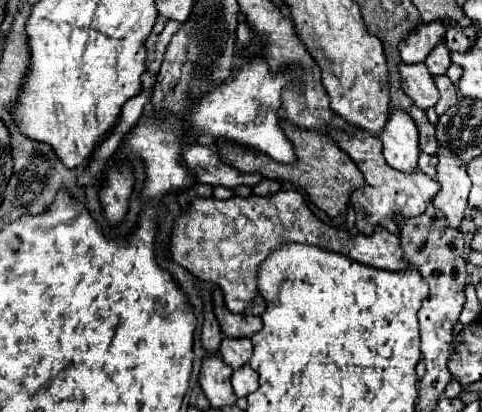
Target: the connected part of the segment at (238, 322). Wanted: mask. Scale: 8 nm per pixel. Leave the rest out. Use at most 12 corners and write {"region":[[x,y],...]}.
{"region":[[212,292],[214,314],[228,338],[252,336],[262,318],[234,314],[224,306],[222,292]]}

